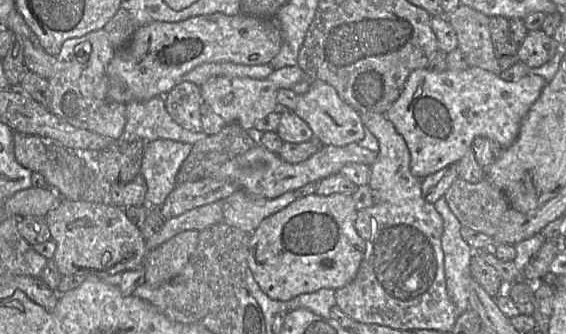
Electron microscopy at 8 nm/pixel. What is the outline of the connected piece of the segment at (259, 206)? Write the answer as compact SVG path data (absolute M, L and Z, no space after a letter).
M244 190L219 200L223 207L223 222L252 234L267 217L297 200L294 191L272 199L250 196Z

